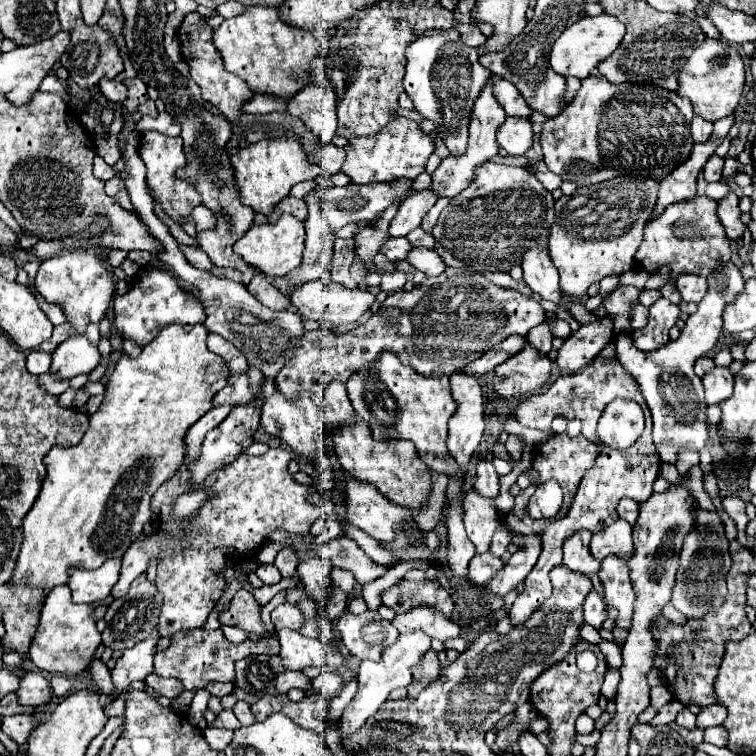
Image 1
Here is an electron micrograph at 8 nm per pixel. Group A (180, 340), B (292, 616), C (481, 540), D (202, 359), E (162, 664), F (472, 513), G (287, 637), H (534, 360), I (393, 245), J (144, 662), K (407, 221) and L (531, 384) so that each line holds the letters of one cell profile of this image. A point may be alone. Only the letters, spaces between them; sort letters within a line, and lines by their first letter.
A D
B
C F
E
G
H L
I
J
K

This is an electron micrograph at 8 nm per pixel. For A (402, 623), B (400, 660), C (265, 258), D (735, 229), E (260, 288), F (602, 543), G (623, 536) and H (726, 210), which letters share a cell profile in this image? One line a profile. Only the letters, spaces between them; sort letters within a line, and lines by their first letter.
A
B
C
D H
E
F G

